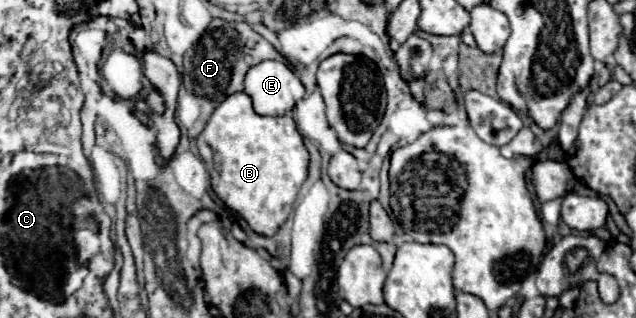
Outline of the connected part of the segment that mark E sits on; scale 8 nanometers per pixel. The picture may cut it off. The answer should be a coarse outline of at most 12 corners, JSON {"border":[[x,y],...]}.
{"border":[[259,62],[245,92],[261,116],[285,116],[305,86],[283,62]]}

